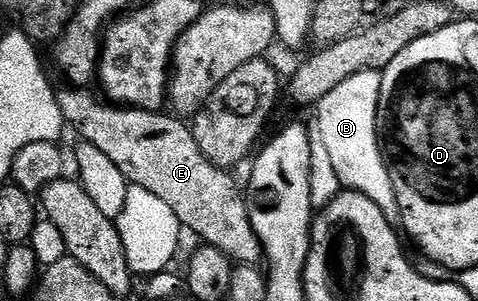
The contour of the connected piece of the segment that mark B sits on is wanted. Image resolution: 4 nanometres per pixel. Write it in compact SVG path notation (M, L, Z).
M363 71L362 73L354 73L354 77L342 81L342 85L338 85L338 89L326 93L326 97L322 97L322 101L315 104L315 126L322 133L322 141L326 144L326 150L330 152L330 161L334 165L334 173L338 173L341 188L357 191L366 197L370 197L370 201L374 201L374 205L378 205L378 209L382 209L382 213L386 213L386 221L390 221L392 227L399 228L403 224L404 218L400 212L398 197L394 193L394 181L390 181L388 164L384 161L380 132L376 129L376 114L378 113L381 93L381 72Z

